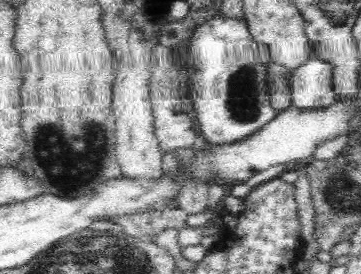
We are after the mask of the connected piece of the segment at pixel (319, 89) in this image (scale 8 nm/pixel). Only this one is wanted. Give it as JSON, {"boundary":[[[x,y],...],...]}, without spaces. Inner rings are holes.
{"boundary":[[[310,58],[291,71],[291,104],[302,112],[323,111],[334,104],[332,65]]]}

